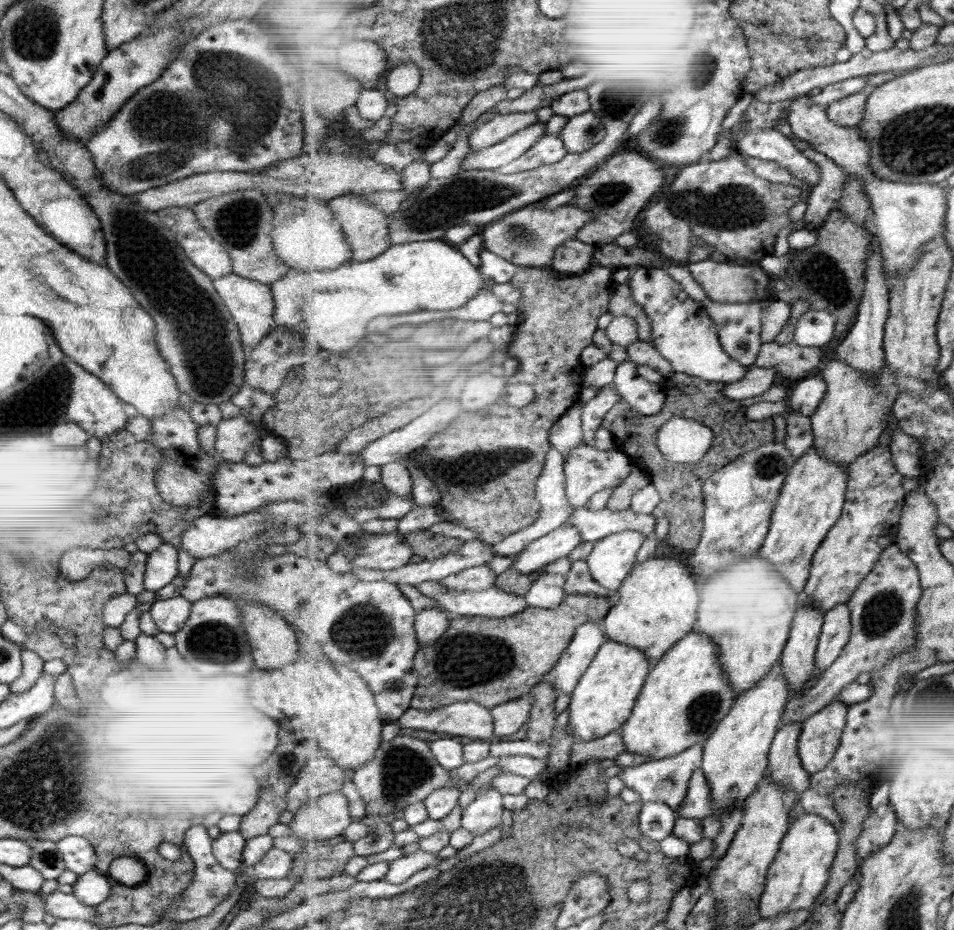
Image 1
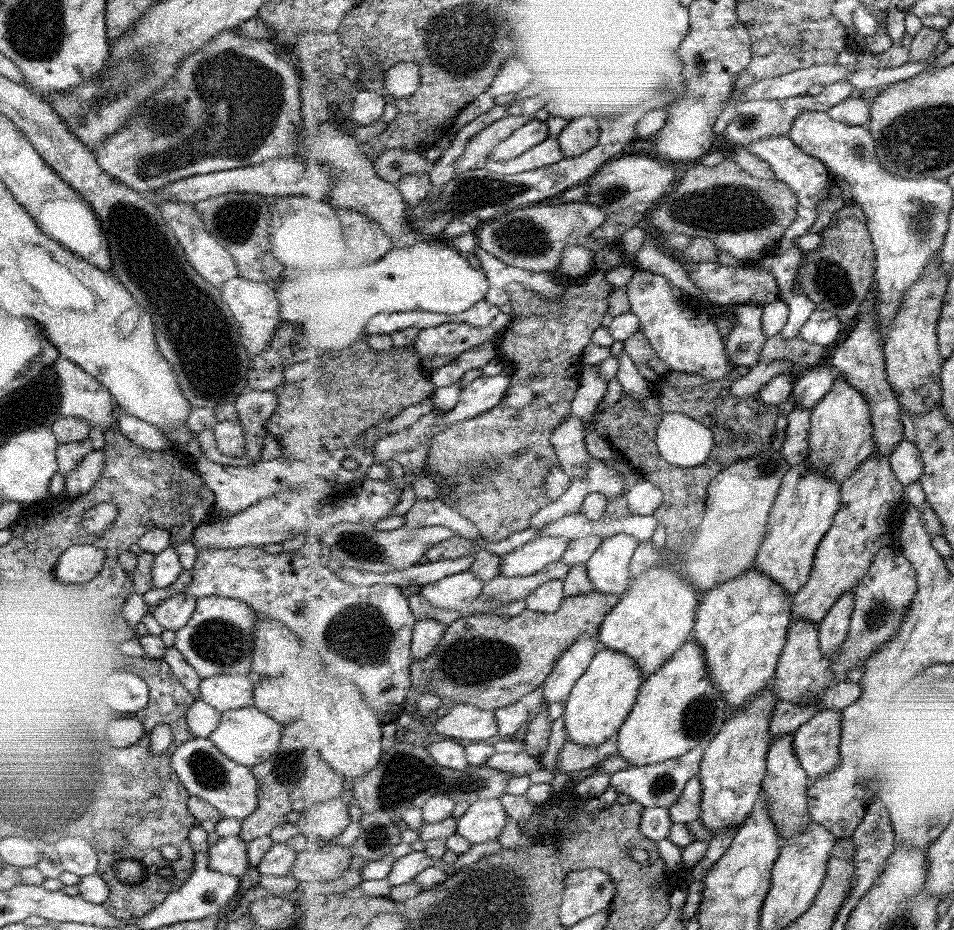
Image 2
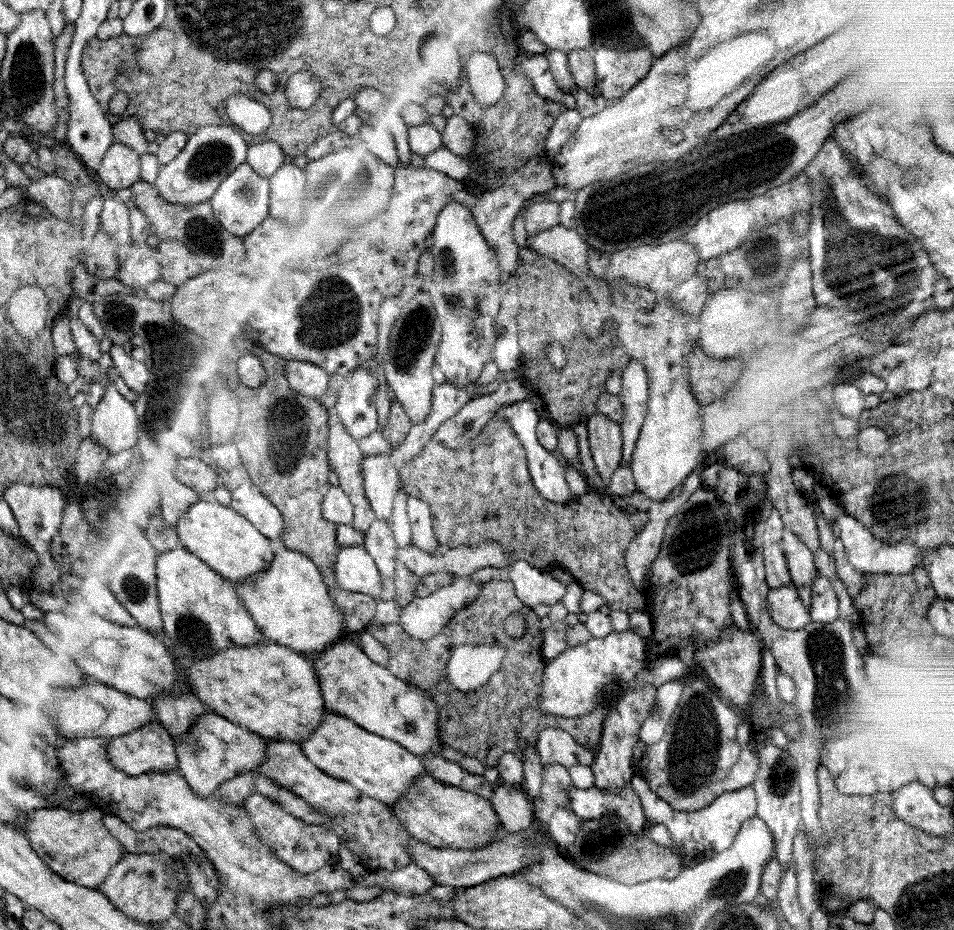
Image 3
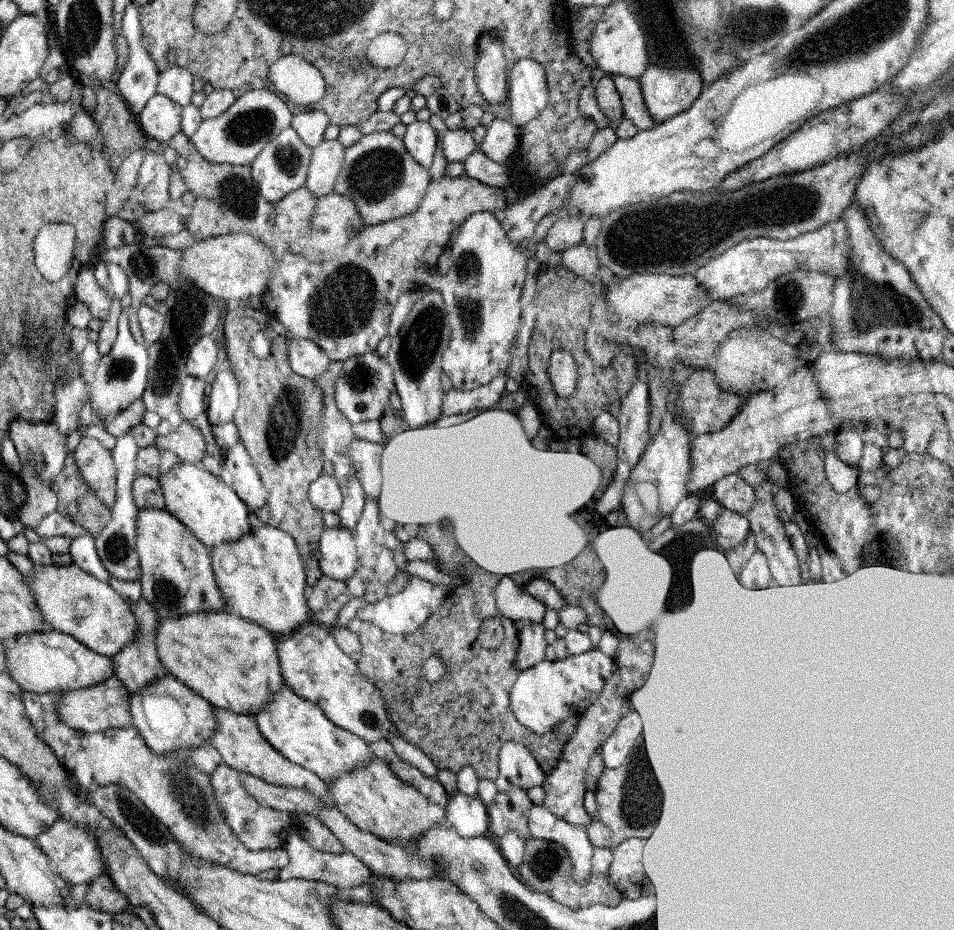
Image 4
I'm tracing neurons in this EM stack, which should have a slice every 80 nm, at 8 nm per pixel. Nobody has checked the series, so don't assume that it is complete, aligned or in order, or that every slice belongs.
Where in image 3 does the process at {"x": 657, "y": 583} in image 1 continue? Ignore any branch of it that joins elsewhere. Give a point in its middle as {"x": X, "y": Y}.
{"x": 290, "y": 604}

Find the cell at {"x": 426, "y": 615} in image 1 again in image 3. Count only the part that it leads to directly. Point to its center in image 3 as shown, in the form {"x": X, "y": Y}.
{"x": 305, "y": 379}

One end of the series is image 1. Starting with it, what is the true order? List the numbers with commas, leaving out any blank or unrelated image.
1, 2, 3, 4

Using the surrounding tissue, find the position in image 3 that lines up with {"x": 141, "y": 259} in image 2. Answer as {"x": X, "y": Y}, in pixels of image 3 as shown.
{"x": 735, "y": 158}

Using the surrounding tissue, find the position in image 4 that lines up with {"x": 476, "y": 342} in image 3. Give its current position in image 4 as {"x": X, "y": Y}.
{"x": 487, "y": 348}

